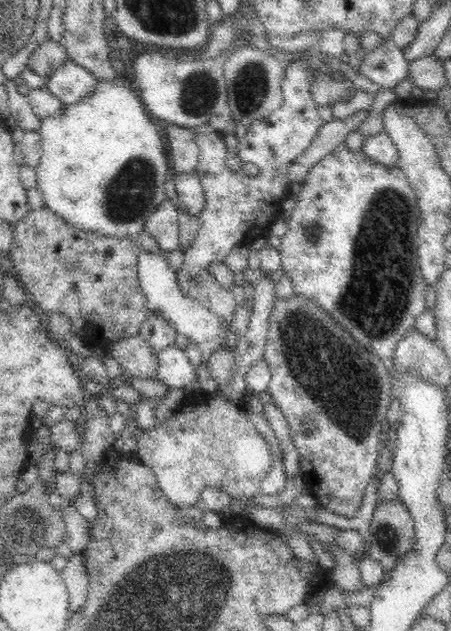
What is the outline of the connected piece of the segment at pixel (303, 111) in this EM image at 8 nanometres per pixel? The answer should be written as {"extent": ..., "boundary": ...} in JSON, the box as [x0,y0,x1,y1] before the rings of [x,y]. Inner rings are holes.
{"extent":[176,60,323,351],"boundary":[[[295,60],[286,64],[285,79],[282,83],[283,103],[280,109],[260,119],[255,119],[241,132],[237,145],[238,169],[231,169],[225,163],[227,145],[222,135],[210,124],[197,127],[194,141],[199,149],[197,176],[201,183],[205,205],[201,214],[201,225],[198,236],[192,247],[181,254],[180,269],[176,271],[176,280],[180,292],[194,300],[196,304],[213,313],[219,321],[221,342],[218,349],[234,351],[240,337],[234,331],[234,315],[238,307],[232,292],[225,291],[211,273],[212,265],[226,263],[226,258],[236,248],[245,248],[256,239],[268,237],[270,227],[280,219],[282,205],[292,191],[290,167],[312,146],[314,137],[323,125],[322,116],[312,96],[310,79],[315,73],[306,62]],[[244,165],[255,165],[260,170],[258,177],[250,177],[244,171]],[[196,276],[199,281],[192,284],[190,279]]]}

